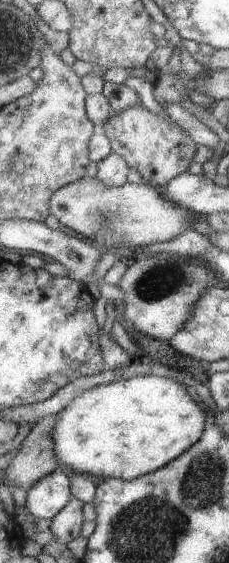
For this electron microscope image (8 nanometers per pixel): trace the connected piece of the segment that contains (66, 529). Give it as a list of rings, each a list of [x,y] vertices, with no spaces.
[[[74,497],[69,506],[51,521],[50,530],[56,542],[67,545],[72,540],[82,537],[82,504],[78,497]]]

